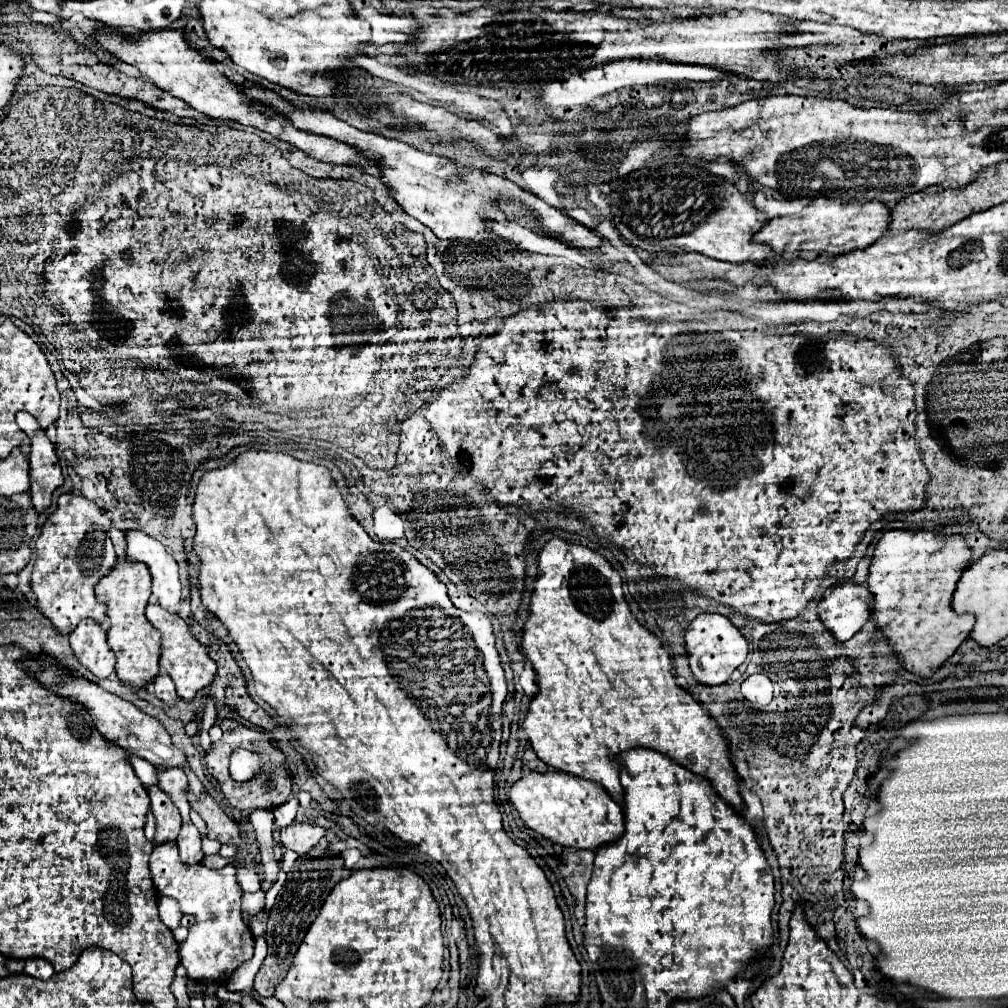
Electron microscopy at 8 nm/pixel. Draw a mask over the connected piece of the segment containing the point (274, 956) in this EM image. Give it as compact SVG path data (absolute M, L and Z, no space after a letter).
M310 858L310 860L298 860L296 868L286 876L286 882L280 890L280 894L276 896L276 902L270 910L270 918L268 918L268 928L266 928L266 940L268 940L268 956L260 968L260 972L256 974L256 982L254 982L254 990L260 996L274 996L276 984L280 984L280 978L286 976L292 958L298 950L298 946L302 944L310 924L316 920L324 900L328 898L328 894L332 892L332 888L348 878L350 872L342 868L342 860L340 858Z

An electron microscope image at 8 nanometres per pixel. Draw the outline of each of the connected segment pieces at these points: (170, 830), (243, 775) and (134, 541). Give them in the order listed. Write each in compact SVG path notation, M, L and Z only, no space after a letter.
M158 786L148 788L148 794L150 794L150 802L152 802L152 812L156 816L156 834L154 834L152 842L164 844L164 842L176 840L180 826L182 826L178 808Z
M236 749L230 757L229 772L236 782L246 782L250 780L256 772L260 772L260 756L256 756L254 752Z
M128 530L124 538L126 538L126 558L130 562L138 560L148 566L152 574L154 596L158 598L160 606L170 612L176 612L180 602L180 580L178 580L178 564L172 558L172 554L168 554L166 548L156 538L138 530Z

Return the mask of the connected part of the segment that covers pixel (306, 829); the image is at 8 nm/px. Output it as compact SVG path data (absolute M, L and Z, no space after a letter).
M302 822L302 824L292 824L292 826L282 828L280 842L288 850L294 850L298 856L304 856L324 838L324 834L326 834L324 828L310 826L306 822Z

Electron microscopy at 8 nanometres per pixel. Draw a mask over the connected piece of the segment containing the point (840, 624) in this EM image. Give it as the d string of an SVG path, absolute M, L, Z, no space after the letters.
M846 580L824 594L816 612L826 630L838 642L846 642L870 620L870 604L872 594L868 596L866 586Z

